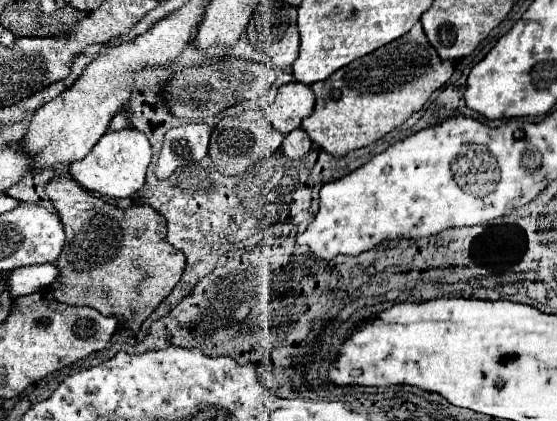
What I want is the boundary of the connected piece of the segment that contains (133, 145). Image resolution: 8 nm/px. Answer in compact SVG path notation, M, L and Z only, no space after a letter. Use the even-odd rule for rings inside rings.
M132 127L108 131L84 159L70 163L70 175L80 187L88 191L108 197L130 197L144 185L144 175L150 165L150 157L152 145L142 131Z

